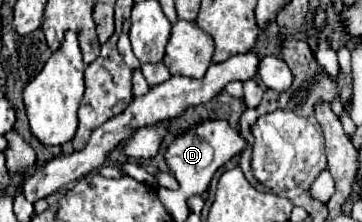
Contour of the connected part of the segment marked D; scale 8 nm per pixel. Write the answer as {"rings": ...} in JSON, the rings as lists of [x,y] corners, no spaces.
{"rings":[[[204,121],[194,129],[186,131],[184,135],[180,135],[168,147],[166,163],[172,175],[176,177],[176,181],[180,183],[180,191],[186,197],[202,195],[208,189],[216,169],[222,167],[226,161],[230,161],[234,155],[238,155],[244,147],[246,147],[246,141],[240,137],[238,129],[232,129],[226,121]]]}

